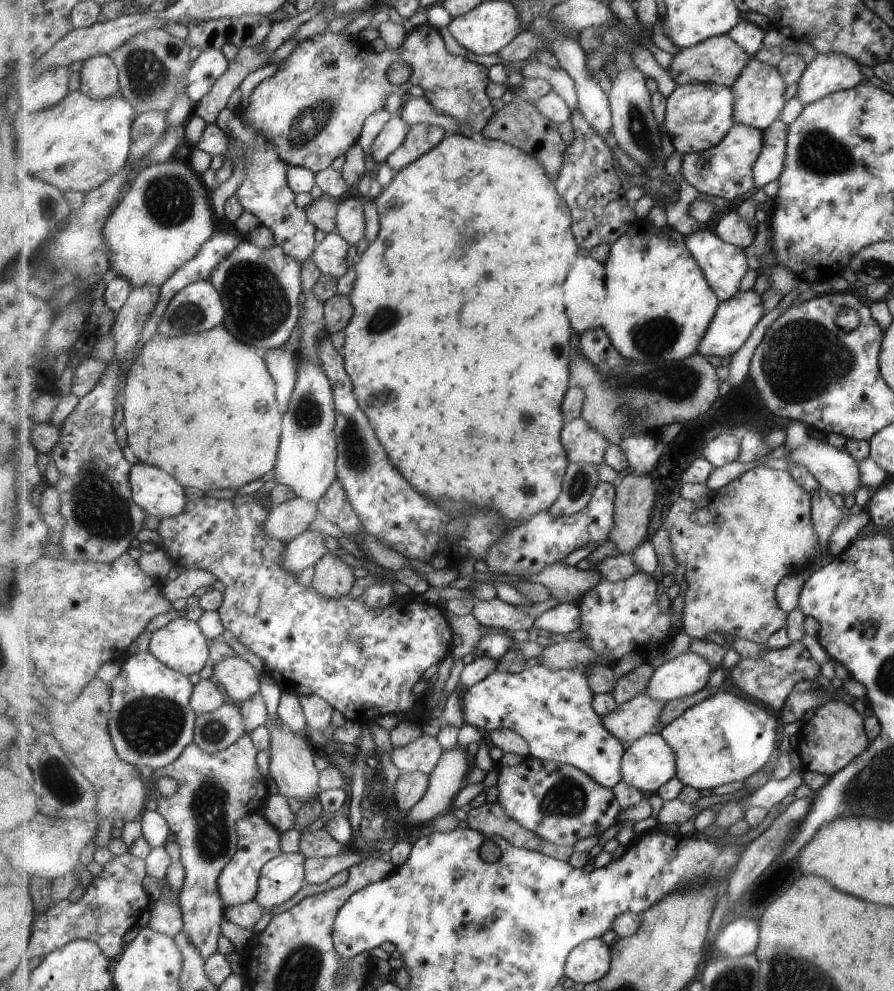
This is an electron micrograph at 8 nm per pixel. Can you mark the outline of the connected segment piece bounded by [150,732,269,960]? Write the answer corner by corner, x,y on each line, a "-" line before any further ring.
245,733
225,750
208,753
193,741
174,763
153,770
150,781
170,776
179,782
179,790
169,798
157,798
156,810
170,824
182,848
187,869
180,904
184,914
184,931
207,960
219,950
221,922
226,919
227,906
222,899
218,878
238,851
238,820
265,807
269,796
266,776
259,772
257,746

